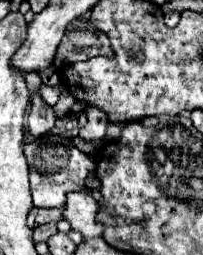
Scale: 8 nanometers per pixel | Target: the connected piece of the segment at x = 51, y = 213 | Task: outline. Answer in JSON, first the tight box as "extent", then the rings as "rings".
{"extent":[27,207,63,229],"rings":[[[33,207],[29,213],[29,219],[27,219],[27,225],[31,229],[35,229],[37,225],[43,225],[43,223],[61,221],[61,211],[63,209],[37,209],[37,207]]]}

